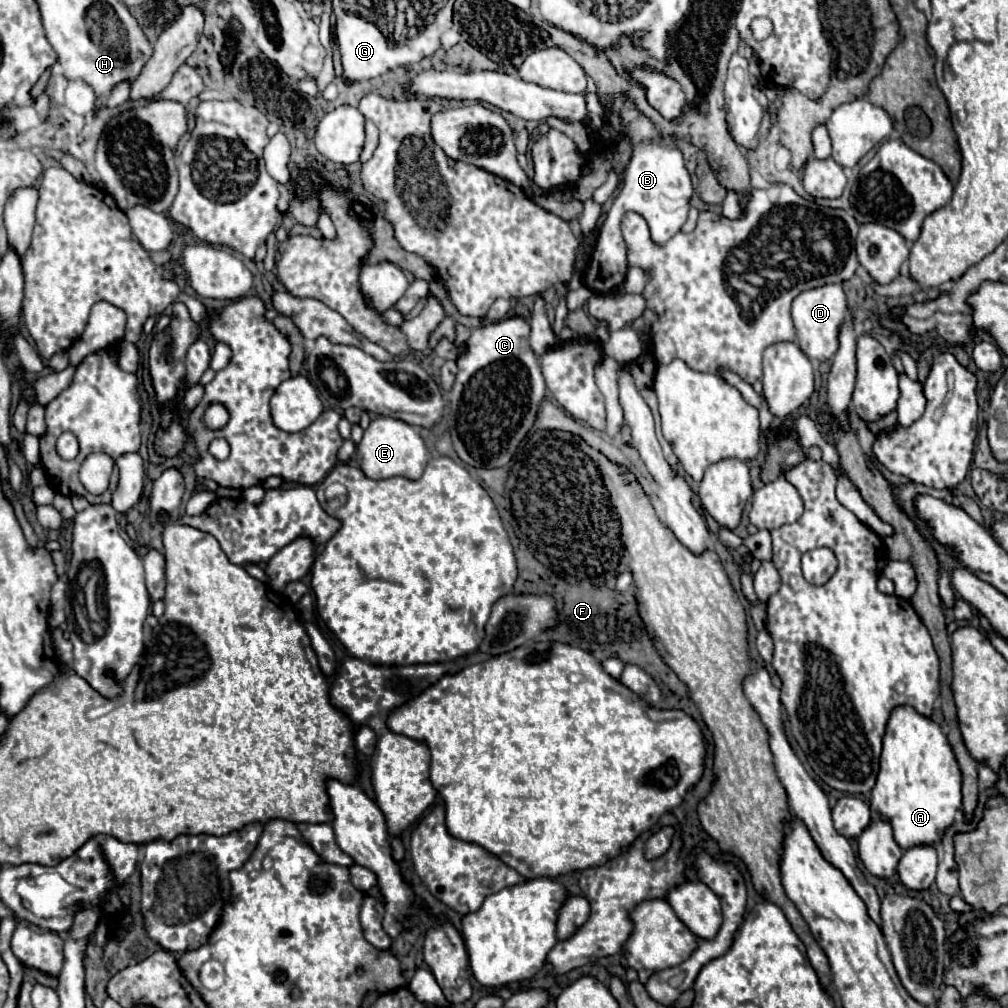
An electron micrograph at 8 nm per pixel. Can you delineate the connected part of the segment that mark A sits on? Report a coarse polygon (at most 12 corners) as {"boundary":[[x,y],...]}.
{"boundary":[[891,710],[873,818],[903,850],[939,844],[961,806],[941,726]]}

